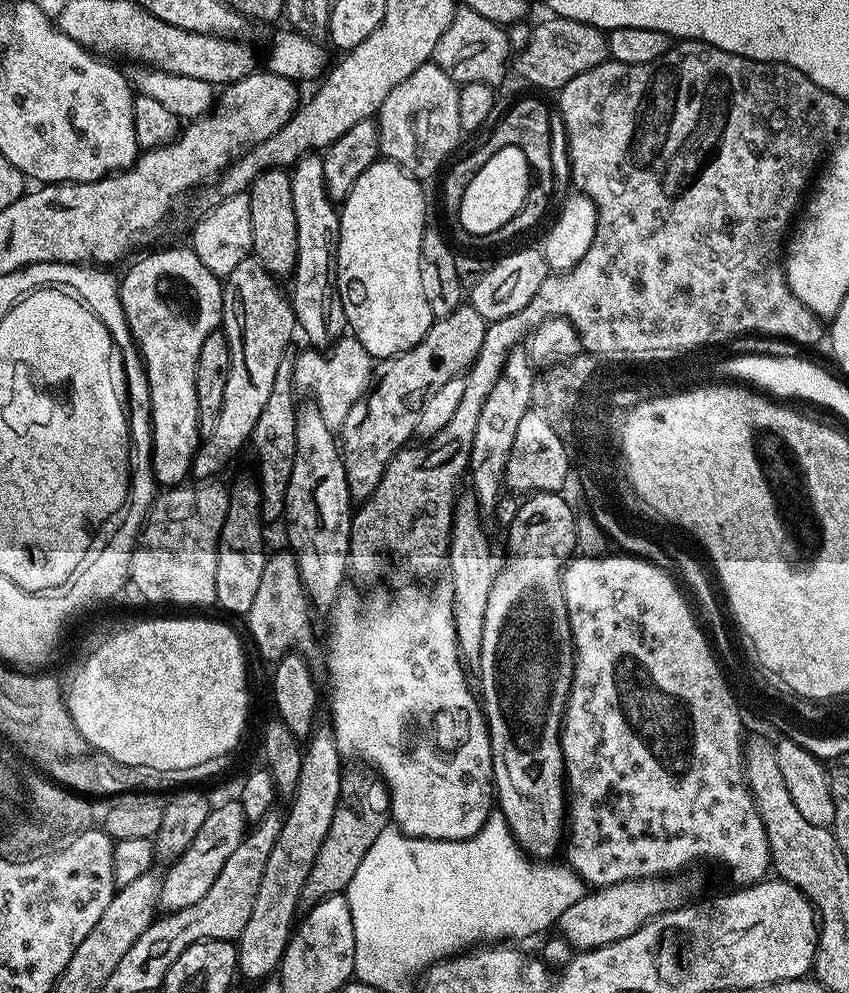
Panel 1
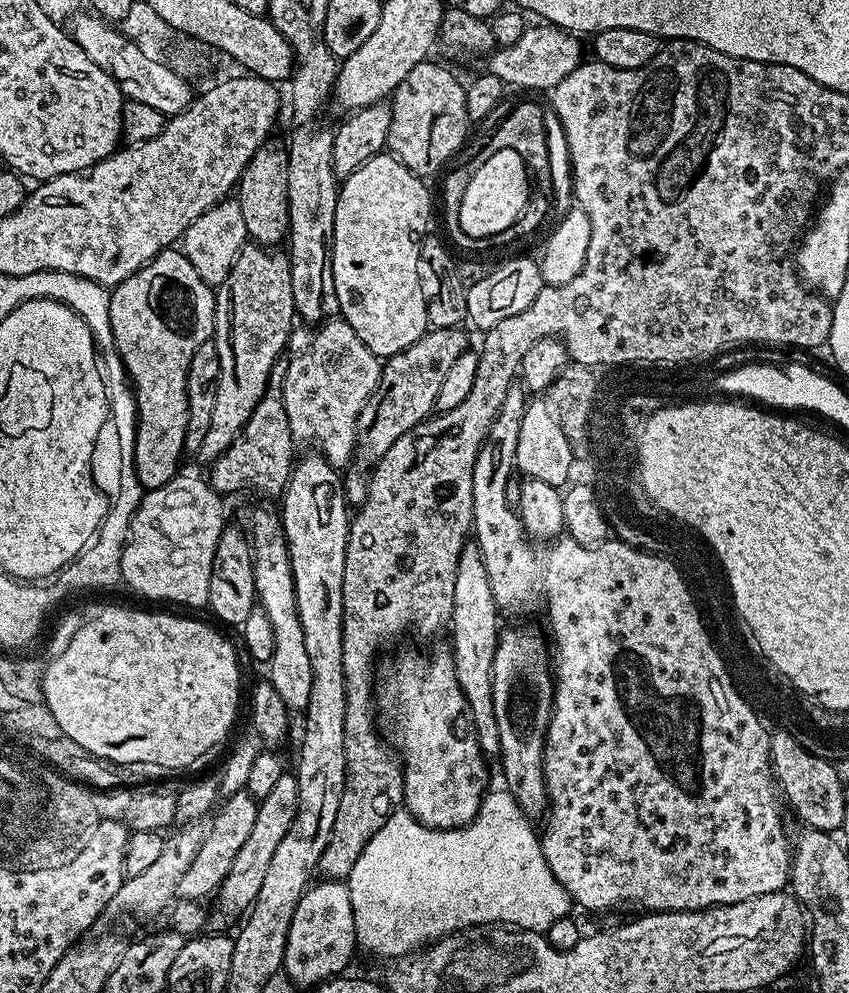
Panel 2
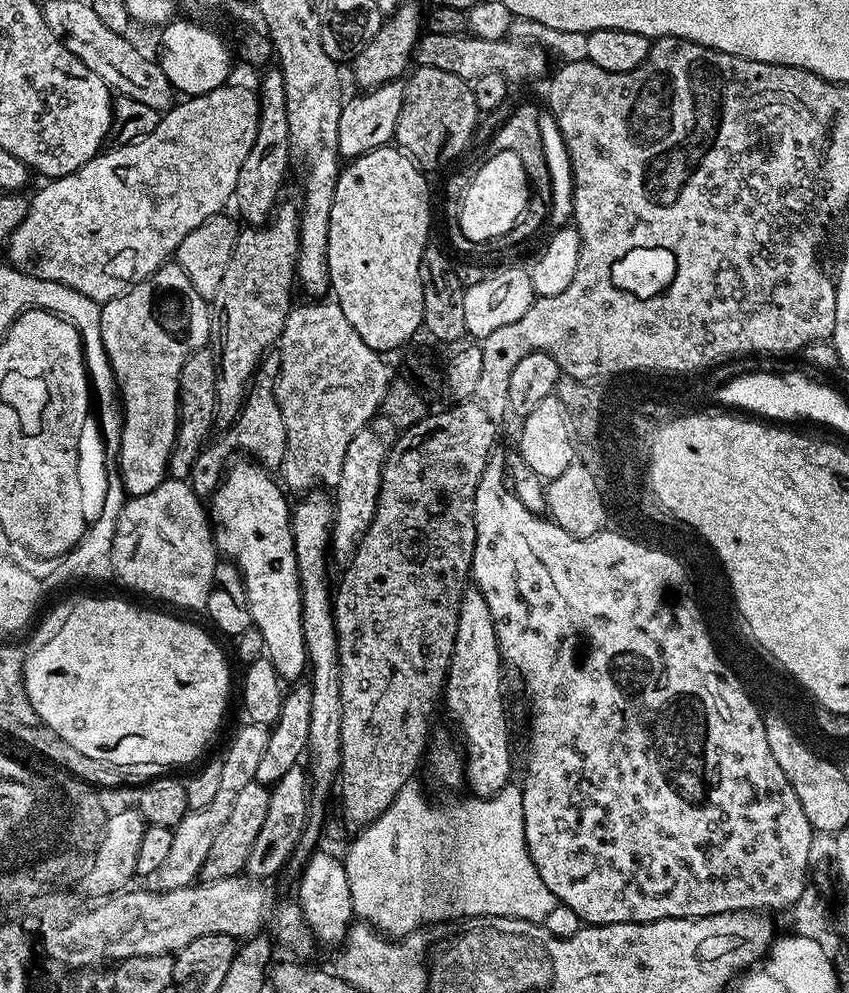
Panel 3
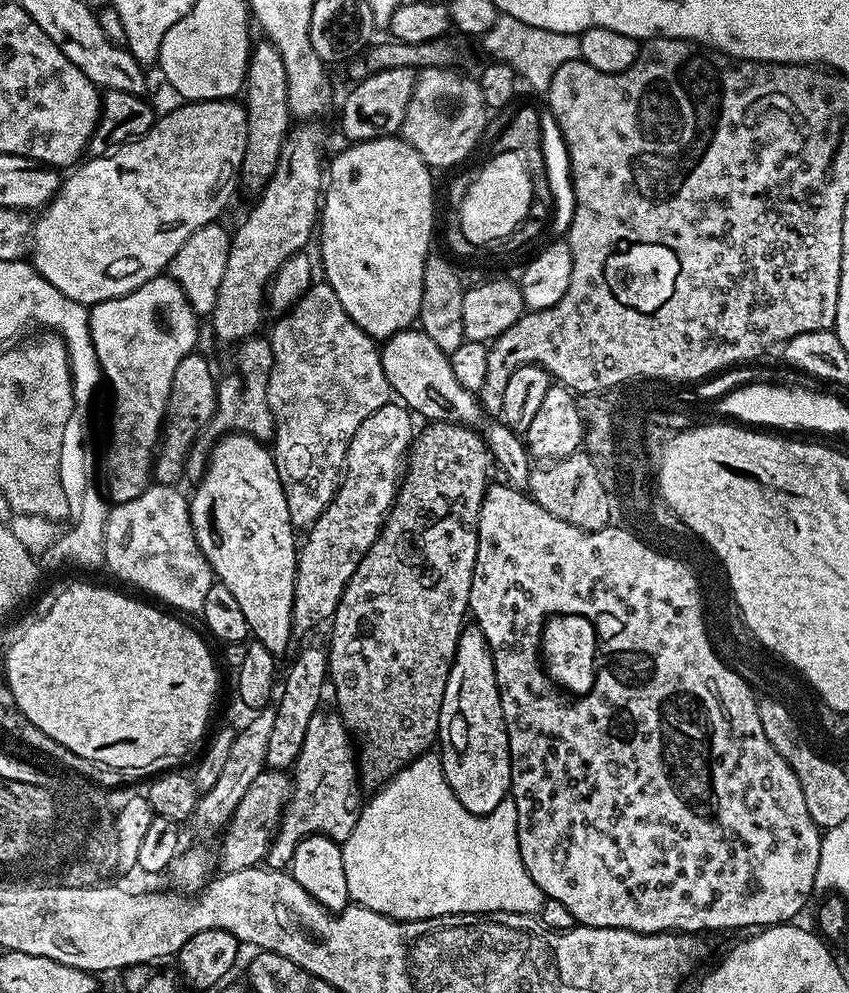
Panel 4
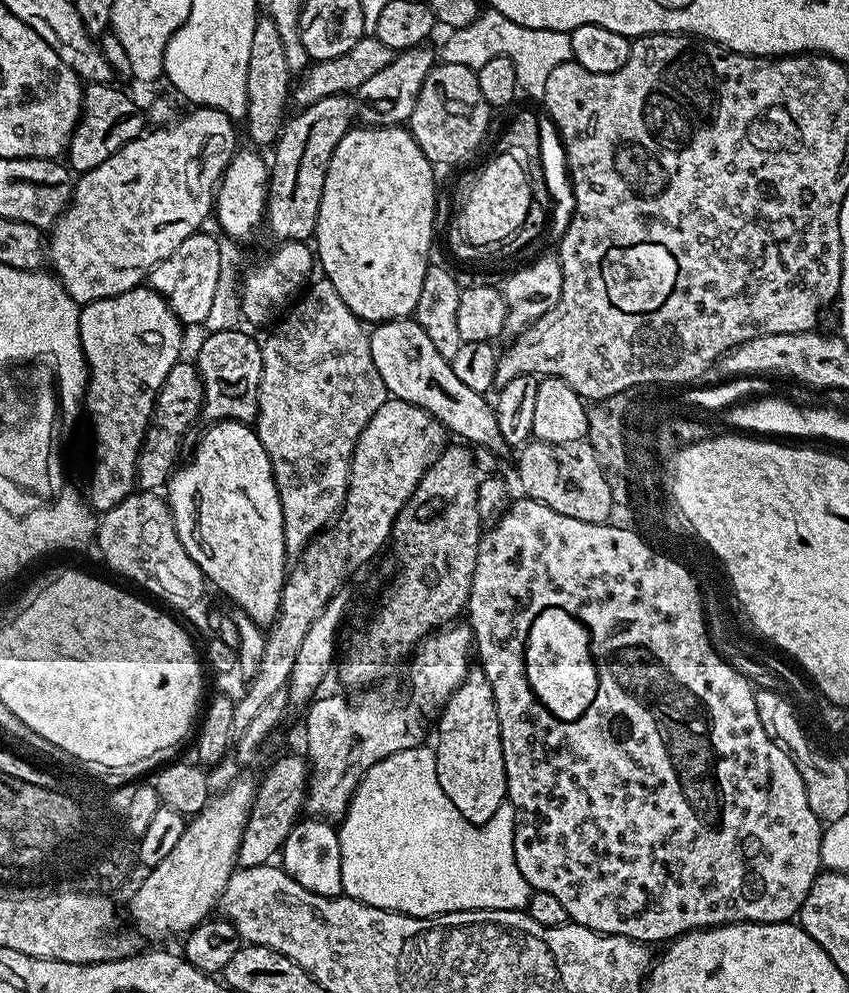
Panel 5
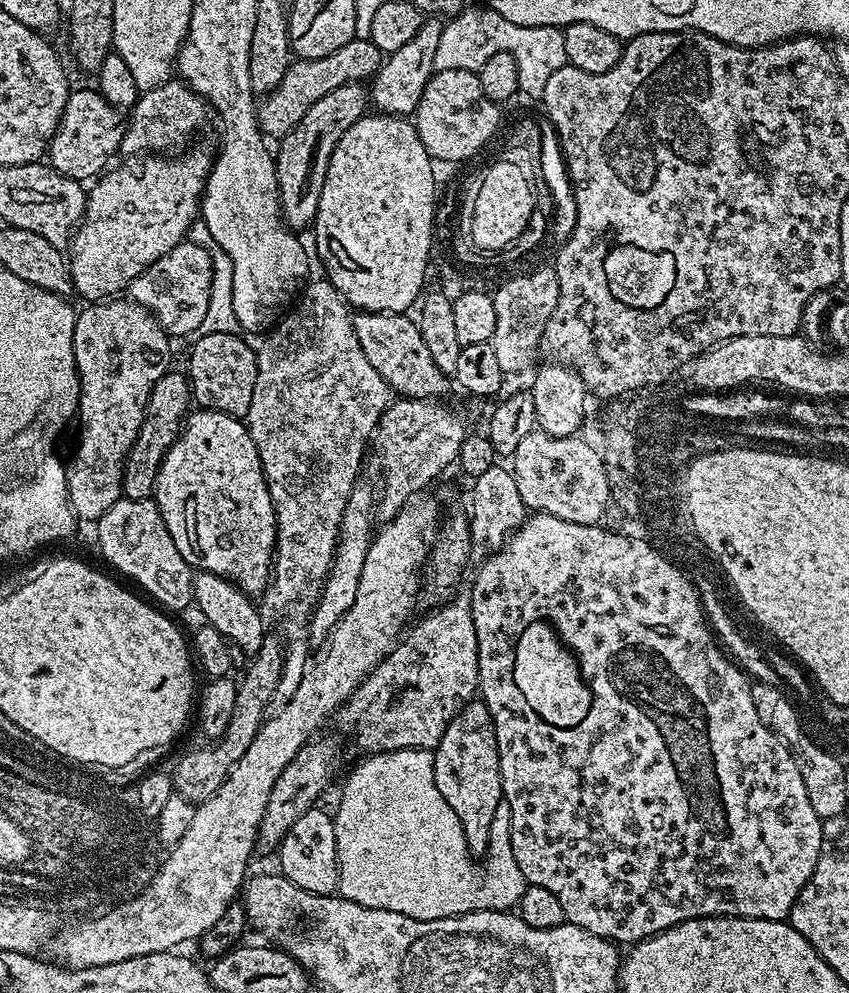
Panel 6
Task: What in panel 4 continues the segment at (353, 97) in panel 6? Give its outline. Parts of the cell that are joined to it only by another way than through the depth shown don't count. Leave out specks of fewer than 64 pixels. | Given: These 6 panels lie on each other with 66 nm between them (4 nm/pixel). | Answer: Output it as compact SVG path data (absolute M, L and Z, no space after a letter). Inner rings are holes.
M300 122L289 131L278 166L259 193L260 201L249 210L248 217L237 226L236 232L234 228L231 233L226 274L222 274L218 302L210 313L212 332L224 344L235 345L261 331L268 289L277 270L291 256L305 251L311 240L313 243L326 187L324 132L316 124L319 123Z

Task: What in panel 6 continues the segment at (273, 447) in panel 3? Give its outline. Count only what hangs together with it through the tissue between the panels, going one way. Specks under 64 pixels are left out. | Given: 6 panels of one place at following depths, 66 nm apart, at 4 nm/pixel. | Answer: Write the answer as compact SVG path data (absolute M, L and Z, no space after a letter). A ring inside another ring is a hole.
M214 333L191 341L192 353L188 356L186 375L192 399L201 409L237 418L247 417L250 398L254 398L254 382L258 378L257 349L243 339L247 340L240 334Z

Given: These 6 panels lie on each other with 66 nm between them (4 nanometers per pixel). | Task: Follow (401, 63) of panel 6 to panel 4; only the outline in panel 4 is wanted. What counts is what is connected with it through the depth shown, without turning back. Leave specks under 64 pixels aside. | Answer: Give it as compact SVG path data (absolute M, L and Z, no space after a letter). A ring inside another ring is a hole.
M391 68L355 81L340 108L340 128L344 131L345 141L357 144L397 135L403 129L406 106L410 106L417 75L415 68Z

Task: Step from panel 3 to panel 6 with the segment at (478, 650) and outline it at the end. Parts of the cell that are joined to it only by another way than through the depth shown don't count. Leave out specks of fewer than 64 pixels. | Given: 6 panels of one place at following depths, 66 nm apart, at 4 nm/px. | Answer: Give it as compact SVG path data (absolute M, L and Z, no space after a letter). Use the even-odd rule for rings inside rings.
M473 698L461 707L460 713L446 726L446 734L438 742L432 752L434 758L434 782L438 786L438 794L450 802L450 810L458 814L458 822L462 822L462 834L466 838L468 855L473 858L483 858L488 855L490 842L490 826L494 822L494 814L504 799L502 790L502 774L498 766L498 742L494 734L494 722L490 718L490 710L484 701Z

